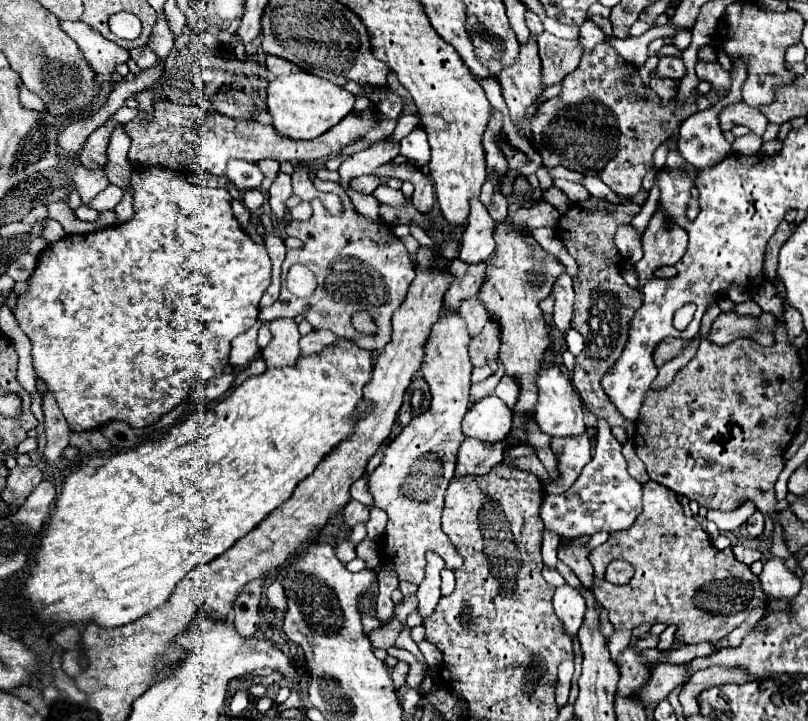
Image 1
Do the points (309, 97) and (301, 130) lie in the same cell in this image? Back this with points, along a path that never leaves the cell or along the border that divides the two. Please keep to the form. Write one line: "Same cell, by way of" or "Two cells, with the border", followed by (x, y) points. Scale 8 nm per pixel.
Same cell, by way of (320, 100)

